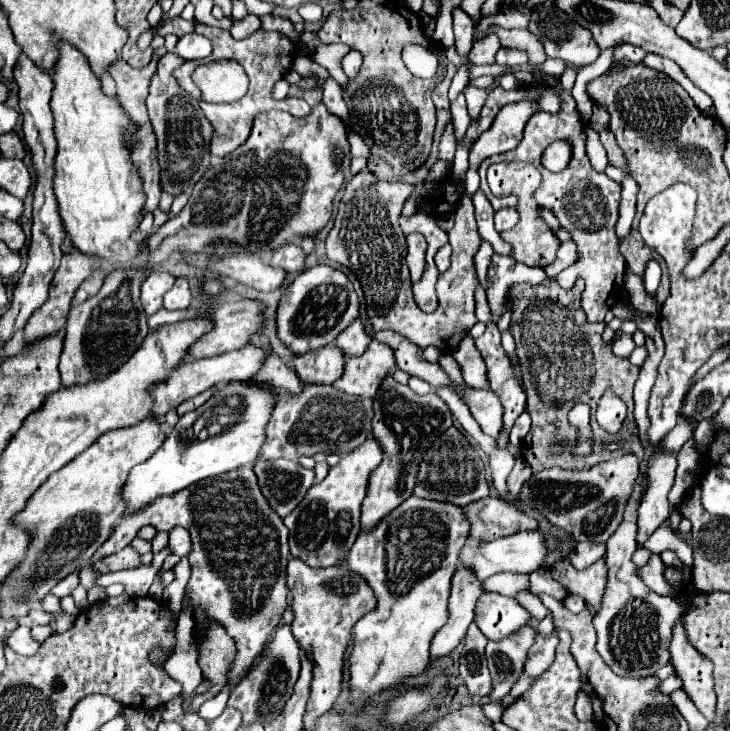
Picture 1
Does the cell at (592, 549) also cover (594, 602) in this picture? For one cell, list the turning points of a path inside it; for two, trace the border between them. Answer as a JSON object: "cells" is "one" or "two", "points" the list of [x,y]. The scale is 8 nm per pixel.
{"cells":"two","points":[[566,554],[570,563],[577,570],[587,569],[601,556],[605,557]]}

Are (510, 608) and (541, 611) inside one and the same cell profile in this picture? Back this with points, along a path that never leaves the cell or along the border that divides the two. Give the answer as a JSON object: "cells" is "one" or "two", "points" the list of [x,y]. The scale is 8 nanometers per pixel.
{"cells":"two","points":[[515,597],[516,601],[518,601],[518,603],[520,603],[522,607],[525,607],[533,615],[534,622]]}

